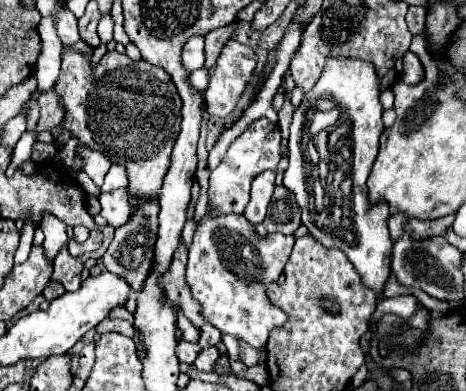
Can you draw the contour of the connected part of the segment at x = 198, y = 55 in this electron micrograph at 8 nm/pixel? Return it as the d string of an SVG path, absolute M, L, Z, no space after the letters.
M197 35L193 39L189 39L189 43L185 43L183 47L183 63L189 71L201 69L205 63L205 51L203 51L203 37Z

